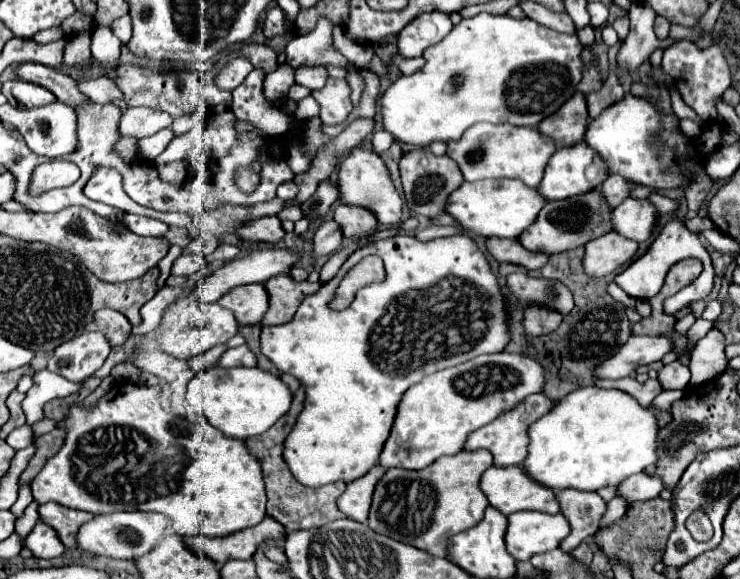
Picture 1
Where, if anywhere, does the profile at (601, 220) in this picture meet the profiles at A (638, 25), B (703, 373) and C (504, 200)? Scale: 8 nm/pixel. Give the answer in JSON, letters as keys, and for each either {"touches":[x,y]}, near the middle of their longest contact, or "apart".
{"A":"apart","B":"apart","C":{"touches":[533,221]}}

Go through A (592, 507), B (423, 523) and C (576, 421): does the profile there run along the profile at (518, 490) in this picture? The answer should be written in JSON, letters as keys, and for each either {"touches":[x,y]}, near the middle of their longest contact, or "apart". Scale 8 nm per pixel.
{"A":{"touches":[556,502]},"B":{"touches":[480,488]},"C":{"touches":[535,480]}}

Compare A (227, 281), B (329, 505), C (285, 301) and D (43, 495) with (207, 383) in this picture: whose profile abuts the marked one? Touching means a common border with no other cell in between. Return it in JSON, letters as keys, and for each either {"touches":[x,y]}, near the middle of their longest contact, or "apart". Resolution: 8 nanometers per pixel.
{"A":"apart","B":{"touches":[272,424]},"C":"apart","D":{"touches":[222,432]}}

